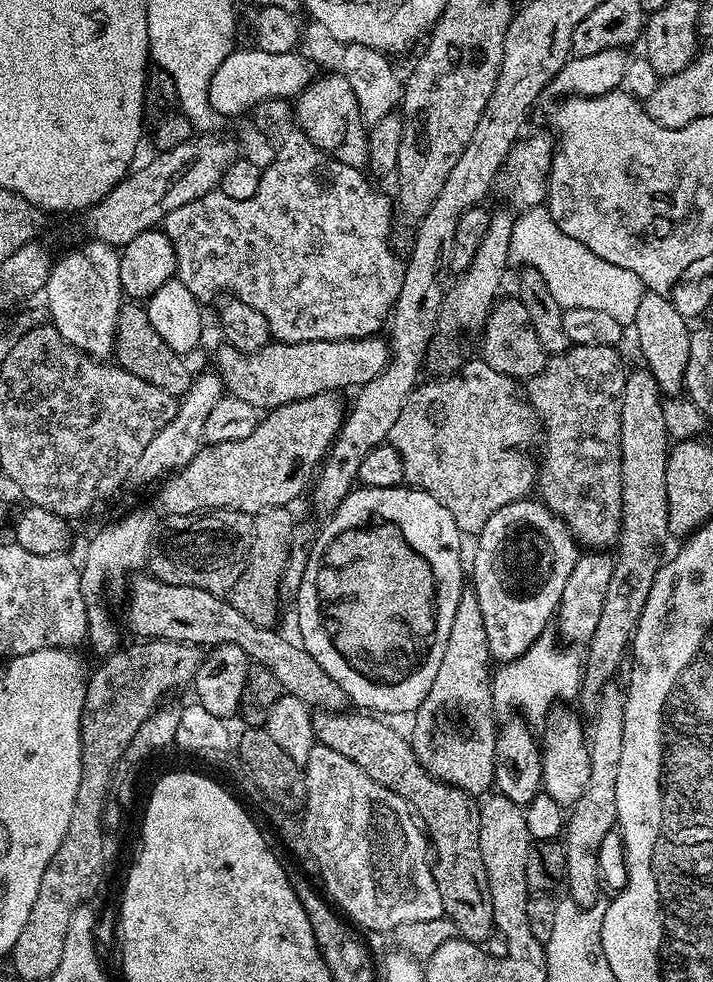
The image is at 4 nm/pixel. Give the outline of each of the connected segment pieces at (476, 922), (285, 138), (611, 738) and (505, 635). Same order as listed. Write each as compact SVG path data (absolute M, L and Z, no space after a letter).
M313 711L313 730L317 741L350 758L350 762L370 774L374 782L394 790L394 794L398 794L413 808L419 823L426 829L434 853L434 871L438 890L442 894L444 915L454 922L457 933L463 939L487 941L497 927L498 920L494 916L490 882L487 881L486 865L482 860L482 850L479 849L480 804L461 788L431 776L422 762L418 762L405 733L403 736L390 725L383 724L379 715L353 711Z
M281 98L279 100L265 100L263 104L259 105L258 113L269 124L270 127L276 131L274 135L274 155L272 163L267 168L263 169L260 174L260 182L258 184L258 190L254 194L254 198L246 198L245 200L235 200L234 198L226 198L226 194L222 194L220 191L214 191L210 194L206 194L202 198L194 198L194 202L186 202L186 206L178 206L178 210L170 210L170 214L162 222L162 229L166 235L169 236L171 242L173 242L174 251L177 254L177 268L176 276L184 285L186 290L190 290L190 294L194 294L197 300L201 302L207 302L215 292L220 292L225 288L225 293L231 294L235 299L246 302L246 306L254 306L254 310L258 310L258 314L262 314L262 318L266 318L268 323L268 331L279 343L282 344L302 344L305 340L361 340L364 336L377 335L381 330L380 327L385 327L386 321L391 317L393 308L396 307L396 299L398 294L402 290L402 278L404 277L404 265L405 261L400 258L399 254L392 249L392 204L388 201L388 196L384 192L376 192L376 188L367 180L363 175L365 174L361 169L354 166L346 166L342 162L338 162L332 156L327 156L324 151L310 140L300 125L294 122L294 108L287 99Z
M613 682L604 688L598 709L596 725L590 728L587 741L590 762L590 780L584 796L578 798L570 808L566 827L562 833L562 843L566 850L566 889L577 904L577 909L592 907L600 896L600 847L604 839L617 827L616 795L618 794L618 766L622 762L624 745L624 697L625 689Z
M536 498L516 500L502 506L502 510L498 510L498 514L493 514L490 522L486 522L475 540L476 553L472 556L472 564L470 560L470 582L474 584L472 588L478 598L478 606L482 606L482 618L486 621L486 642L490 646L492 659L507 662L526 654L536 639L549 631L556 611L560 608L562 590L566 590L570 570L574 570L582 552L568 523L561 516L555 516Z

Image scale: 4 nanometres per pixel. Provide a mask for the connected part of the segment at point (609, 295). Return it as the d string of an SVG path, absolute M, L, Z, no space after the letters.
M547 207L530 208L515 217L509 250L515 263L517 260L520 266L533 268L542 274L550 294L560 303L561 308L602 310L602 314L610 314L610 318L625 326L635 321L638 302L642 302L646 291L638 274L598 258L598 254L582 246L582 242L564 234Z

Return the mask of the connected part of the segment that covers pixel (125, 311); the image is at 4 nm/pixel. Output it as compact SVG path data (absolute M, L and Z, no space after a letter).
M124 302L120 305L114 360L130 374L150 382L150 386L158 386L158 390L166 390L166 394L177 398L188 393L194 379L194 372L188 369L188 364L184 361L187 359L181 353L170 350L166 342L162 342L162 334L158 334L158 330L150 326L147 311L136 302Z

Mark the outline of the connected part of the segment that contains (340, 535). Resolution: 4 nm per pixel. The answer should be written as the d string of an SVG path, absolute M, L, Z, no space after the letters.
M356 486L356 487L353 487L353 489L352 489L352 491L351 491L351 492L349 492L349 494L348 494L348 496L347 496L347 497L346 497L346 498L345 498L345 499L344 499L344 500L343 500L343 502L342 502L342 503L341 503L341 504L340 504L340 505L339 505L339 506L338 506L338 510L337 510L337 511L336 511L336 512L335 512L335 514L334 514L334 515L333 515L333 516L329 516L329 517L327 517L327 520L326 520L326 523L325 523L325 524L328 524L328 525L326 525L326 526L325 526L325 528L324 528L324 529L322 529L322 530L321 530L321 532L320 532L320 537L318 537L318 538L317 538L317 540L316 540L316 538L315 538L315 539L313 539L313 540L312 540L312 541L311 541L311 552L310 552L310 554L309 554L309 561L308 561L308 562L306 562L306 570L305 570L305 574L303 574L303 575L302 575L302 584L301 584L301 588L300 588L300 589L299 589L299 590L298 590L298 592L297 592L297 596L296 596L296 601L295 601L295 603L294 603L294 610L296 610L296 624L297 624L297 626L298 626L298 627L300 627L300 636L299 636L299 635L298 635L298 640L299 640L299 643L301 643L301 644L303 644L303 646L304 646L304 649L305 649L305 650L306 650L306 651L307 651L307 652L309 652L309 653L310 653L310 654L311 654L311 655L312 655L312 657L313 657L313 658L314 658L314 662L318 662L318 666L322 666L322 670L326 670L326 674L330 674L330 678L334 678L334 682L338 682L338 686L342 686L342 690L343 690L343 691L344 691L344 693L345 693L345 695L346 695L346 696L347 696L347 697L348 697L348 698L349 698L349 699L350 699L350 700L351 700L351 701L352 701L352 699L353 699L353 700L354 700L354 701L355 701L355 702L356 702L356 703L357 703L357 704L355 704L355 705L356 705L356 706L357 706L357 707L358 707L358 708L359 708L359 709L362 709L362 710L371 710L371 711L372 711L372 712L373 712L373 713L376 713L376 714L385 714L385 713L384 713L384 712L408 712L408 714L412 714L412 713L415 713L415 711L416 711L416 709L417 709L417 708L419 708L419 707L420 707L420 704L421 704L421 702L422 702L422 701L423 701L423 700L424 700L424 699L425 699L425 698L426 698L426 694L430 694L430 686L434 686L434 678L438 678L438 666L439 666L439 665L441 665L441 663L442 663L442 654L446 654L446 642L450 642L450 626L451 626L451 625L452 625L452 624L453 624L453 622L454 622L454 610L458 610L458 598L459 598L459 597L460 597L460 594L461 594L461 592L463 592L463 591L465 591L465 588L466 588L466 564L465 564L465 561L464 561L464 564L463 564L463 562L462 562L462 561L460 561L460 539L462 539L462 533L461 533L461 530L460 530L460 528L459 528L459 526L458 526L458 525L457 525L457 524L456 524L456 523L455 523L455 522L454 522L454 518L453 518L453 517L452 517L452 515L451 515L451 514L450 514L450 510L446 510L446 506L445 506L445 505L444 505L444 504L443 504L443 503L442 503L442 502L438 502L438 501L437 501L437 500L435 500L435 499L434 499L434 497L432 497L432 496L431 496L431 495L430 495L430 494L426 494L426 493L425 493L425 492L423 492L423 490L421 490L421 489L420 489L420 488L414 488L414 487L411 487L411 486L401 486L401 487L398 487L398 488L366 488L366 487L363 487L363 486Z

